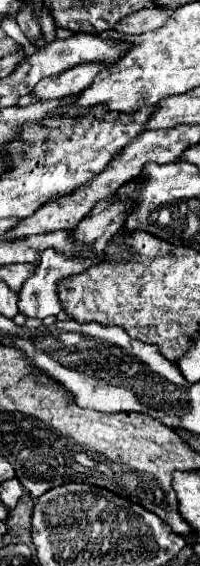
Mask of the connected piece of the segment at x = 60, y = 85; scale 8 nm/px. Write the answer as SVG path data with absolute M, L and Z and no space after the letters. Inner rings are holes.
M75 66L71 70L61 72L59 76L43 78L35 88L33 88L33 98L35 100L51 100L51 98L63 98L69 94L79 94L83 88L87 88L95 74L99 74L103 66Z

